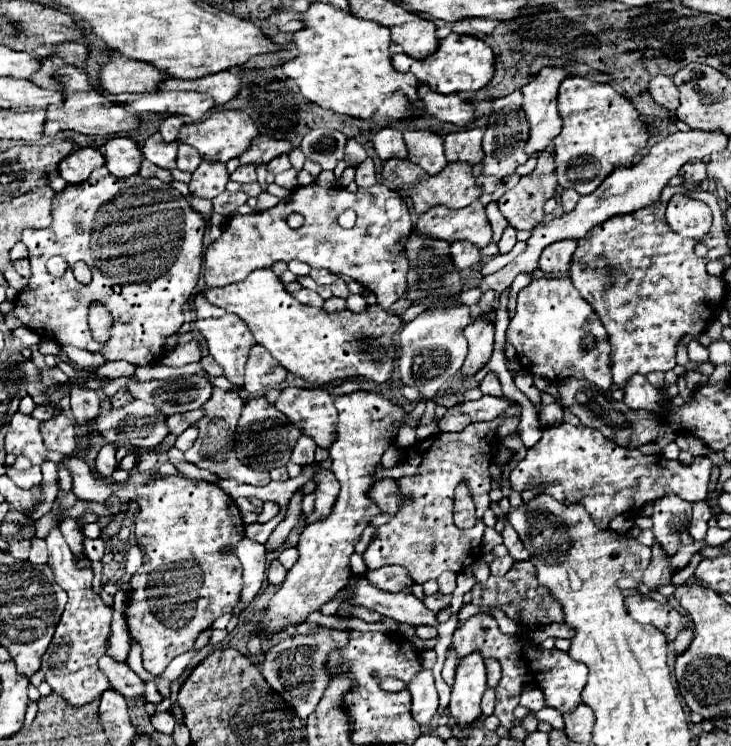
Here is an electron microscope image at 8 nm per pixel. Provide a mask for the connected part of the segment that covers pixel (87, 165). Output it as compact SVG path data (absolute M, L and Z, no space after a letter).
M82 147L82 149L76 149L74 153L70 153L68 157L64 157L60 161L58 171L66 183L82 183L88 179L88 175L96 167L102 167L102 165L104 165L104 157L98 149Z

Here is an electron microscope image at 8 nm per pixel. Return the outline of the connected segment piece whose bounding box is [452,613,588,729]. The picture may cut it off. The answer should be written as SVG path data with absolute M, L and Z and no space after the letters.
M478 613L474 617L470 617L464 625L460 625L454 631L454 639L452 639L452 647L456 649L458 657L464 657L472 651L480 651L484 657L494 657L500 661L502 665L502 679L496 687L496 709L494 715L500 719L500 725L510 729L512 727L512 713L518 705L520 699L520 687L522 683L532 683L536 687L540 687L544 691L544 699L546 705L558 709L560 713L568 713L572 711L582 699L580 699L580 691L586 685L586 677L588 677L588 667L584 663L576 663L568 657L568 653L560 651L560 649L542 649L540 645L526 645L526 641L516 639L516 635L504 635L496 623L496 619L488 613Z

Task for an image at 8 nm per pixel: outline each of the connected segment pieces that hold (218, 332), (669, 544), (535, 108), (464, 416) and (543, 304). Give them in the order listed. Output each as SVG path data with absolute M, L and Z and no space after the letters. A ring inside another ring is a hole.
M200 293L194 297L194 311L196 311L196 321L194 327L200 331L200 335L206 339L208 353L216 359L216 363L224 369L224 377L234 383L236 387L242 387L244 383L244 363L248 357L248 349L256 343L250 329L240 321L240 317L210 305Z
M672 493L654 503L652 531L668 557L672 557L682 545L694 543L688 533L690 513L692 505L688 501L680 501L680 497Z
M542 67L542 71L522 87L522 109L530 121L530 139L526 145L528 155L544 151L552 143L552 137L562 129L556 93L566 77L566 67Z
M484 395L478 401L464 401L460 405L450 407L446 415L440 419L438 427L440 431L462 431L470 423L484 423L502 417L508 407L508 399Z
M570 277L534 279L516 297L516 313L506 329L506 341L514 345L524 369L548 381L562 381L566 377L584 377L608 389L610 379L610 345L602 323L594 309L580 297ZM592 333L602 337L592 351L582 351L582 337Z

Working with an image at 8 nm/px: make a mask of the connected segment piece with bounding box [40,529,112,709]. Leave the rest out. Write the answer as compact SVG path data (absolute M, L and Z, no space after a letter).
M52 529L46 537L48 543L48 565L54 573L54 581L68 593L66 609L56 625L56 633L52 637L50 647L42 655L40 671L44 673L44 681L52 687L56 695L60 695L66 703L80 709L92 703L104 689L108 689L108 679L98 669L98 659L106 653L106 643L110 635L110 619L112 607L108 607L102 597L94 591L92 567L78 567L76 557L72 555L68 543L64 541L60 529Z

